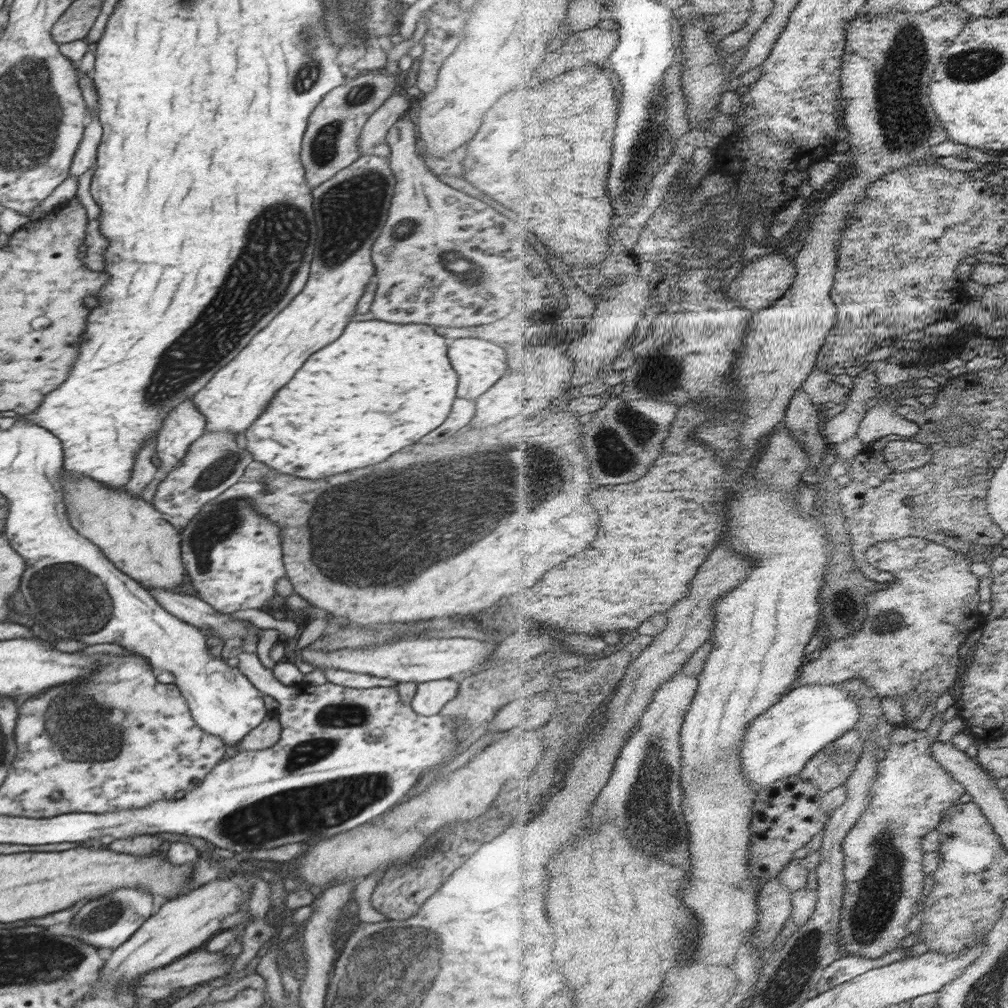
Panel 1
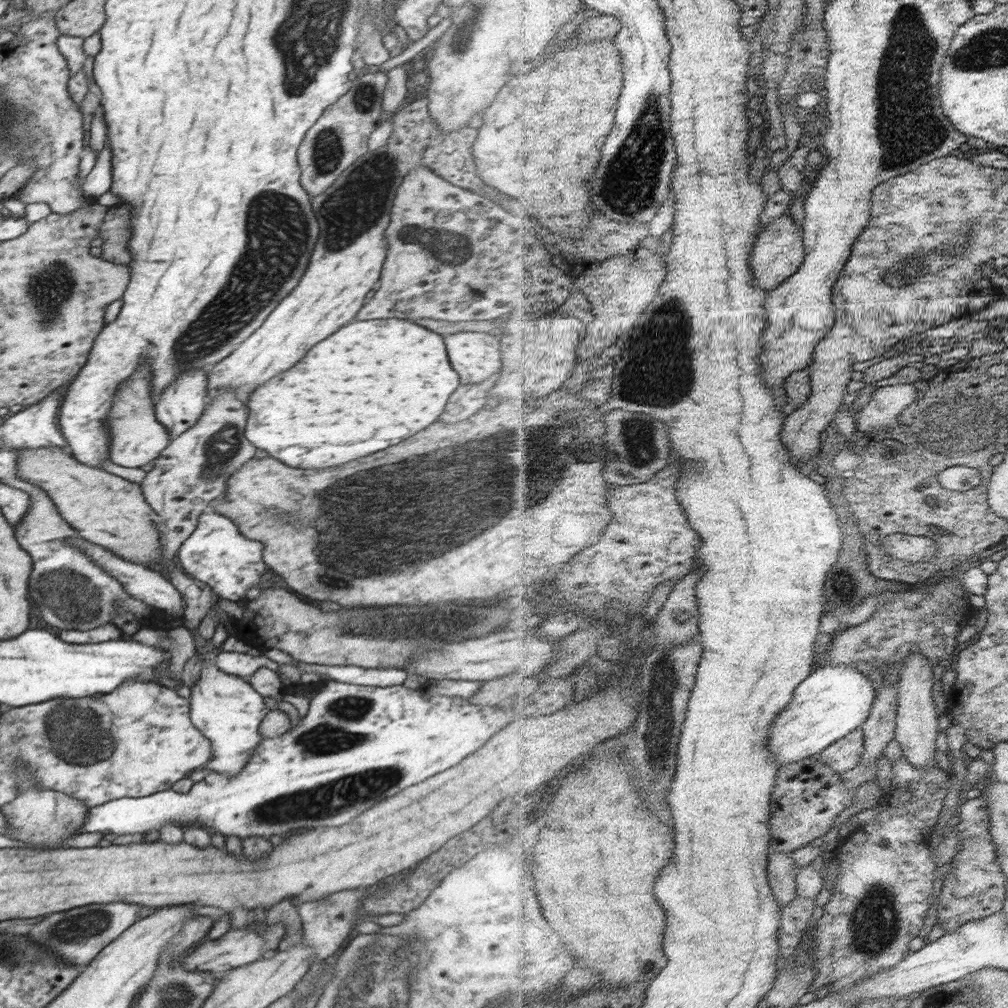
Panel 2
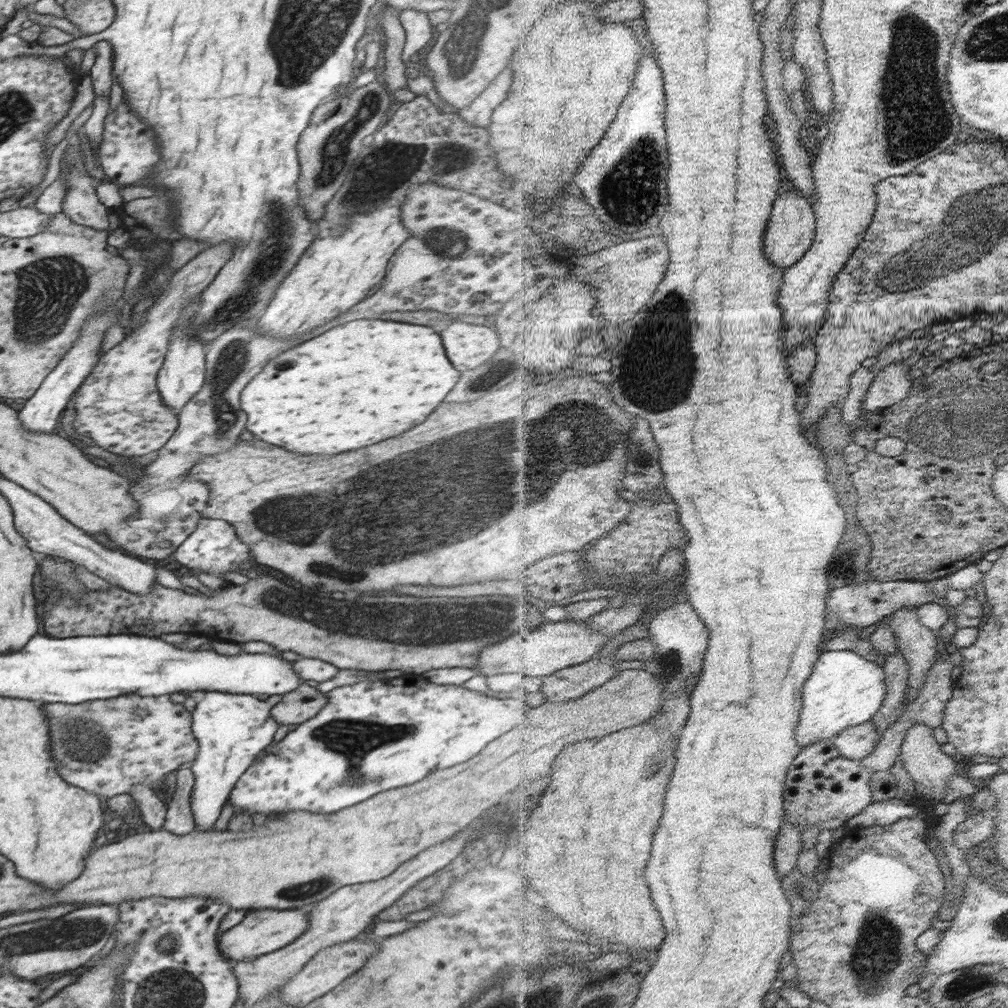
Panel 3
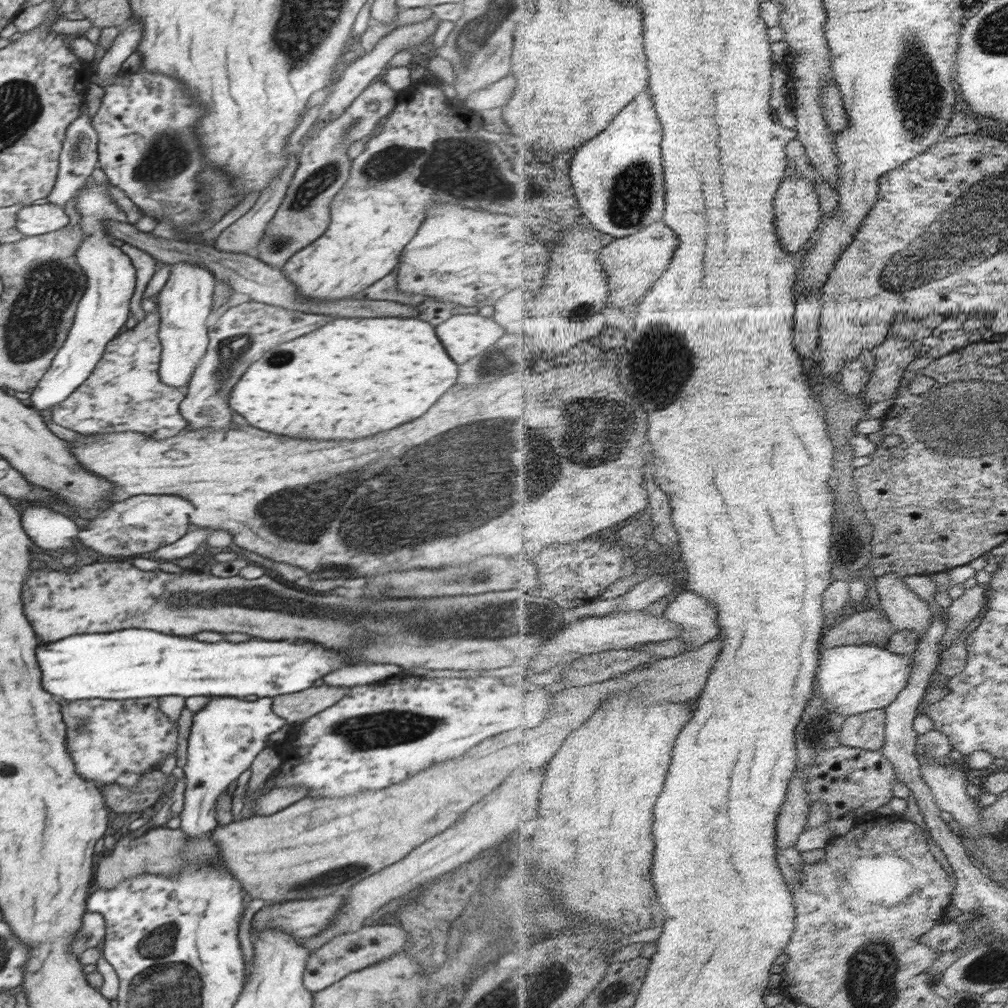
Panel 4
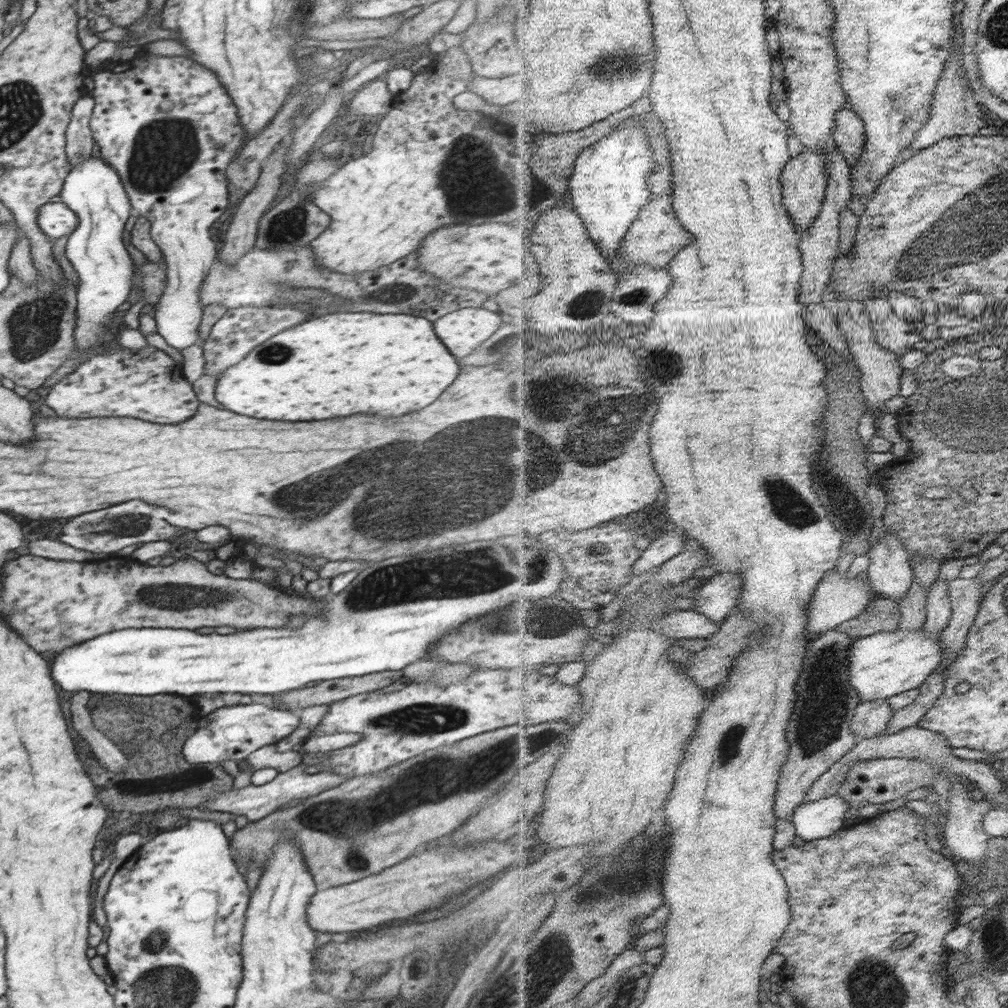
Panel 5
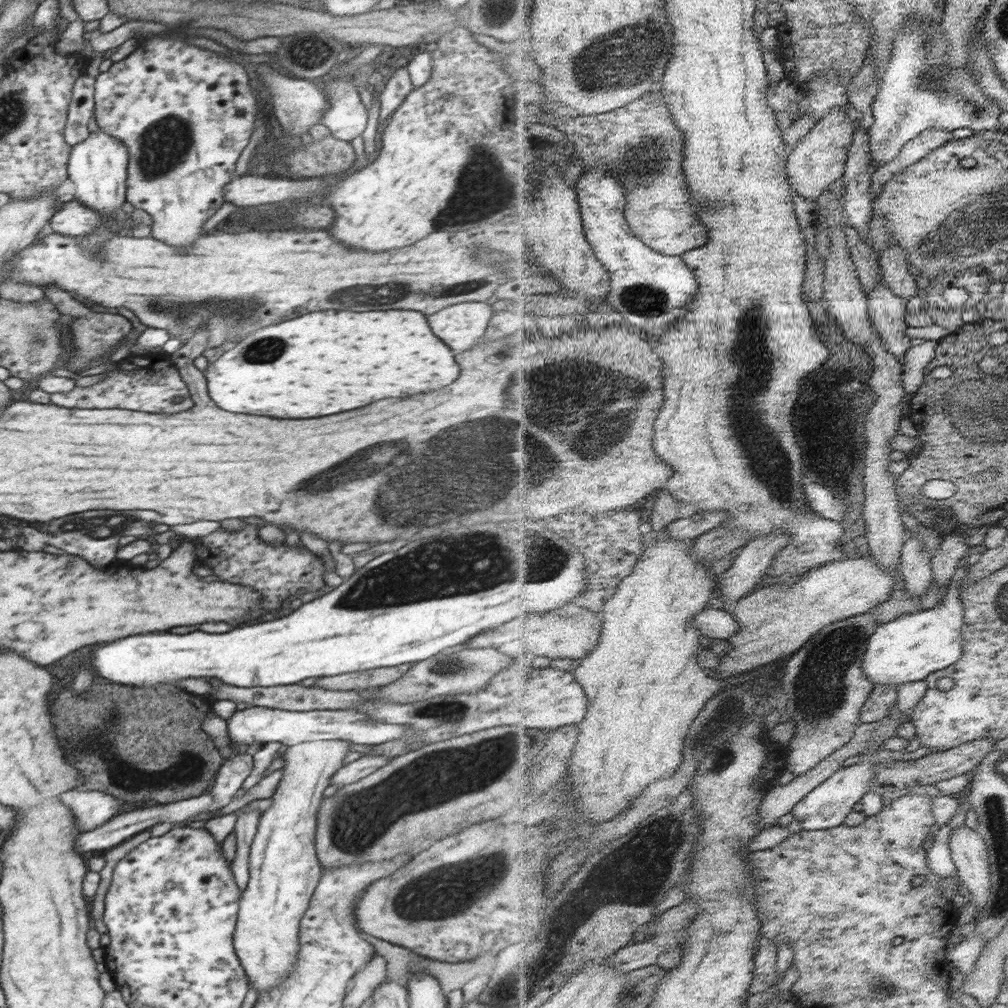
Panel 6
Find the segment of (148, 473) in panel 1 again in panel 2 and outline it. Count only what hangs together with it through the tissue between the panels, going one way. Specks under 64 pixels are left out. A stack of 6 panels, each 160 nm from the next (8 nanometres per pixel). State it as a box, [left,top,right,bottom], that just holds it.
[107,361,171,468]

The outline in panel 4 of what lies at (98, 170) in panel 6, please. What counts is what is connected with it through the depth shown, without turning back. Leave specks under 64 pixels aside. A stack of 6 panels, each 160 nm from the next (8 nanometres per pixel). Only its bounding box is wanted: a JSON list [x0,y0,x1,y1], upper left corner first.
[27,176,136,411]

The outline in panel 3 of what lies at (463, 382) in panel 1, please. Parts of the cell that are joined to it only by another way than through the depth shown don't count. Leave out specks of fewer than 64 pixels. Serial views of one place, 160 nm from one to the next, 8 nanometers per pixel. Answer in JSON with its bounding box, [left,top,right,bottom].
[442,320,504,372]

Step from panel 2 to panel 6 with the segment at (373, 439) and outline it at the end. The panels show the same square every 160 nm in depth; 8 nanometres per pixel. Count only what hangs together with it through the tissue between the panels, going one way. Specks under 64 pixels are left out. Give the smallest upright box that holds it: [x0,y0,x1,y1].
[207,310,458,418]

